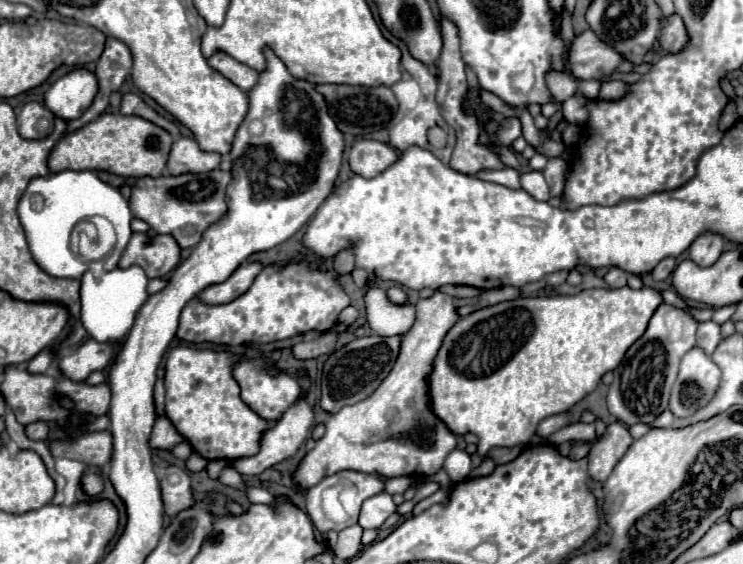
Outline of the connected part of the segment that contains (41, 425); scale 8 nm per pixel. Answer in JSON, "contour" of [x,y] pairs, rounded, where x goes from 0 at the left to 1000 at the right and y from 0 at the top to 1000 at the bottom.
{"contour":[[[48,746],[46,754],[35,754],[35,768],[40,768],[40,778],[59,782],[65,771],[65,754],[59,746]]]}

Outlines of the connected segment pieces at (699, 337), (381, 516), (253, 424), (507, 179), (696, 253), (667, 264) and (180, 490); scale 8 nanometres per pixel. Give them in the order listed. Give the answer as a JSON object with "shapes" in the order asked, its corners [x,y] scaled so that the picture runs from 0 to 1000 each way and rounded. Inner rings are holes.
{"shapes":[[[[950,569],[939,576],[939,590],[937,590],[937,612],[950,626],[958,629],[961,619],[969,608],[969,576],[961,569]]],[[[520,871],[498,881],[490,888],[487,906],[485,906],[485,931],[490,938],[503,938],[511,934],[528,910],[533,906],[533,892],[528,888],[528,878],[522,878]]],[[[237,612],[223,637],[223,722],[221,732],[237,764],[256,785],[256,793],[277,817],[312,817],[345,807],[353,771],[371,754],[371,746],[345,736],[323,704],[323,683],[312,668],[320,629],[310,622],[261,619]]],[[[681,296],[681,300],[649,300],[641,307],[643,317],[649,321],[662,321],[662,324],[673,324],[673,328],[681,328],[686,335],[697,335],[700,332],[700,321],[697,321],[697,303]]],[[[948,413],[942,417],[931,438],[926,441],[929,449],[929,459],[942,470],[942,473],[956,473],[966,463],[966,456],[972,452],[974,445],[974,424],[969,417],[961,417],[961,413]]],[[[896,456],[896,459],[891,459],[891,463],[883,470],[883,477],[878,480],[878,491],[880,491],[880,498],[894,498],[894,495],[899,495],[899,491],[904,488],[907,473],[910,473],[910,459],[904,459],[904,456]]],[[[248,828],[213,832],[213,853],[218,867],[218,888],[226,917],[237,917],[261,895],[261,878],[256,863],[256,842]]]]}

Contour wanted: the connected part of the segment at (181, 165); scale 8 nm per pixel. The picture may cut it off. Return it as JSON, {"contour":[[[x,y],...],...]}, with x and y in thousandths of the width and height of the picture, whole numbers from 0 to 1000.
{"contour":[[[242,243],[234,250],[229,278],[226,278],[226,303],[229,310],[245,307],[280,307],[296,293],[296,271],[277,271],[266,261],[266,254],[256,243]]]}

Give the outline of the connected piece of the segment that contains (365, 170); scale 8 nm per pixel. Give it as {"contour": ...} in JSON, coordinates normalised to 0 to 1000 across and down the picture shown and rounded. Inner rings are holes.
{"contour":[[[501,246],[476,250],[468,268],[471,300],[487,314],[506,314],[509,307],[514,307],[514,300],[525,296],[533,282],[536,275],[528,261]]]}

